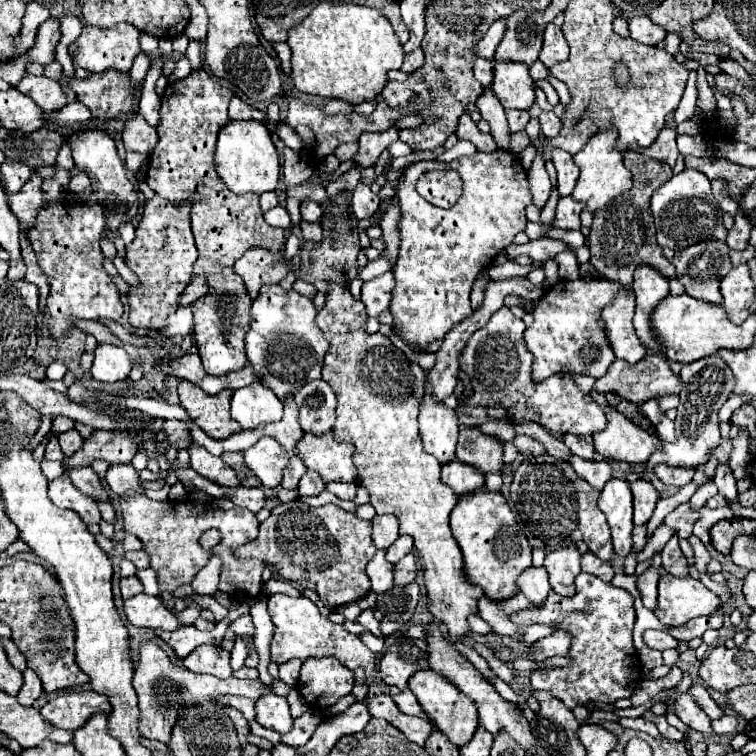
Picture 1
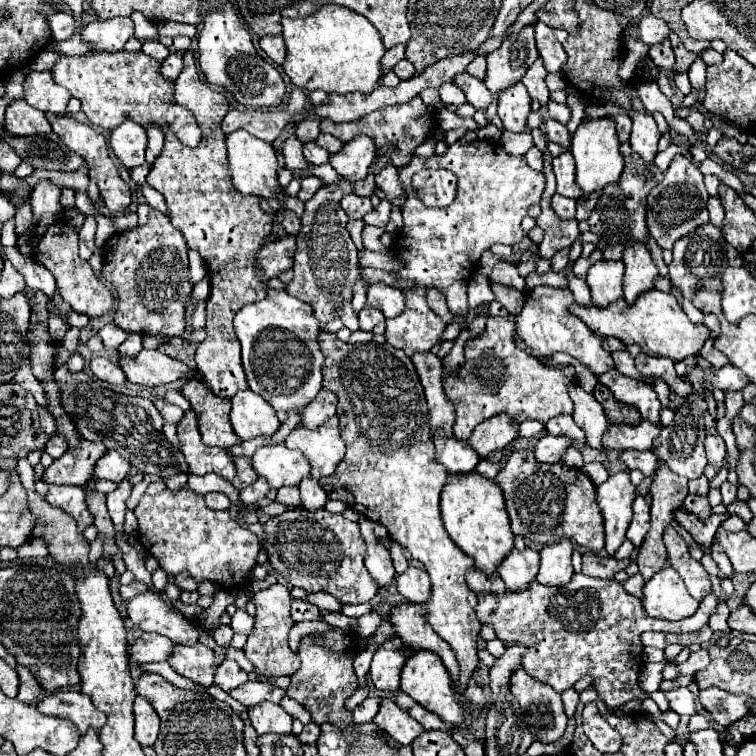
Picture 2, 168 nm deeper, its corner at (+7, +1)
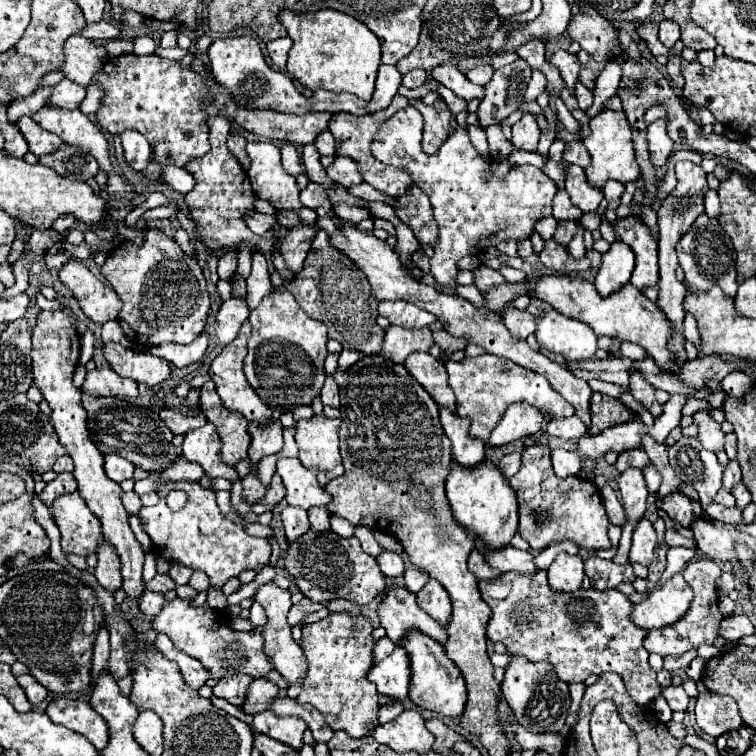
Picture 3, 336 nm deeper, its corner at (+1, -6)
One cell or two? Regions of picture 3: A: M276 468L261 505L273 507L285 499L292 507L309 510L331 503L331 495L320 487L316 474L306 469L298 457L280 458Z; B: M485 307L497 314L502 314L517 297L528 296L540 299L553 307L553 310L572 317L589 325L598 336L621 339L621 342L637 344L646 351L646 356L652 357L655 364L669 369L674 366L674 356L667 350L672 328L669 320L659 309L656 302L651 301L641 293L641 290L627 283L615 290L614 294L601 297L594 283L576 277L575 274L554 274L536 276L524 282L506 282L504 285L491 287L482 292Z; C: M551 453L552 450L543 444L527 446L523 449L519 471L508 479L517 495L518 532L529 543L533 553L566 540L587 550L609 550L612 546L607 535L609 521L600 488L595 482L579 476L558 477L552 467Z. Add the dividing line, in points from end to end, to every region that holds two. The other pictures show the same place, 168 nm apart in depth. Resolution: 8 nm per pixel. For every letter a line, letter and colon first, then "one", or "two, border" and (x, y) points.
A: two, border (276, 471), (285, 487), (285, 498)
B: one
C: one

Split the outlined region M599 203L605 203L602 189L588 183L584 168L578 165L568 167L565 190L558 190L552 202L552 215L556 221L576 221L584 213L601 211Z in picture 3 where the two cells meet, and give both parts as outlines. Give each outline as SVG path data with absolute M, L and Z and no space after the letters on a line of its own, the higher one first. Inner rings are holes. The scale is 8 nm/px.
M570 164L568 167L565 190L569 194L571 202L579 207L583 214L601 211L602 206L599 208L599 203L602 203L602 205L605 203L602 189L592 187L588 183L584 168L578 165Z
M558 190L552 202L552 215L557 222L565 220L577 222L584 214L571 202L566 190Z

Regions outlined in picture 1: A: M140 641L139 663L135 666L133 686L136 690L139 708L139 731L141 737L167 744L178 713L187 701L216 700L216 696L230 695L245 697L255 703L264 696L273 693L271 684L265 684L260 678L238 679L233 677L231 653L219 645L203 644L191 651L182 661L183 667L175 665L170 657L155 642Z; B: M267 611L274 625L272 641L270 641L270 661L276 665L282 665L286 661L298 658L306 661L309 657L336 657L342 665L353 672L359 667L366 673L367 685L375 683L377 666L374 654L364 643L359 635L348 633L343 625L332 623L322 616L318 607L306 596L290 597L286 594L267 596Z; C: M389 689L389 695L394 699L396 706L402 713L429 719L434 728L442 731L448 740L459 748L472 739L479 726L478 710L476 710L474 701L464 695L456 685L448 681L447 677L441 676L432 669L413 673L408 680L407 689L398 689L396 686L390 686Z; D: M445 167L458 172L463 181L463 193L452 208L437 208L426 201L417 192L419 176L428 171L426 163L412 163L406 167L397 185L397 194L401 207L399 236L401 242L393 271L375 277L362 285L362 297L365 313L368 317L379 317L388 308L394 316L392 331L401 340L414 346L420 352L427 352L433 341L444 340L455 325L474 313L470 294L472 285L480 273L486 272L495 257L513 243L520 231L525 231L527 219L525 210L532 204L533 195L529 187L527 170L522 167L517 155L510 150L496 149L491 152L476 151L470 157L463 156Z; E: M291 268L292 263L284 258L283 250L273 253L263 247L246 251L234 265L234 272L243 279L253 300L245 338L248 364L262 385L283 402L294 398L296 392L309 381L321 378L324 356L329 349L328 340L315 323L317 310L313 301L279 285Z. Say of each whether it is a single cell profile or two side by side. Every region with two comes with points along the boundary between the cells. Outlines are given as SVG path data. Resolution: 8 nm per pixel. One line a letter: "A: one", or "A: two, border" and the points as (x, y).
A: two, border (183, 667), (197, 673), (208, 673), (220, 678), (231, 676)
B: one
C: two, border (407, 688), (418, 703), (428, 718)
D: two, border (393, 271), (394, 288), (389, 308)
E: two, border (278, 284), (266, 283), (252, 299)

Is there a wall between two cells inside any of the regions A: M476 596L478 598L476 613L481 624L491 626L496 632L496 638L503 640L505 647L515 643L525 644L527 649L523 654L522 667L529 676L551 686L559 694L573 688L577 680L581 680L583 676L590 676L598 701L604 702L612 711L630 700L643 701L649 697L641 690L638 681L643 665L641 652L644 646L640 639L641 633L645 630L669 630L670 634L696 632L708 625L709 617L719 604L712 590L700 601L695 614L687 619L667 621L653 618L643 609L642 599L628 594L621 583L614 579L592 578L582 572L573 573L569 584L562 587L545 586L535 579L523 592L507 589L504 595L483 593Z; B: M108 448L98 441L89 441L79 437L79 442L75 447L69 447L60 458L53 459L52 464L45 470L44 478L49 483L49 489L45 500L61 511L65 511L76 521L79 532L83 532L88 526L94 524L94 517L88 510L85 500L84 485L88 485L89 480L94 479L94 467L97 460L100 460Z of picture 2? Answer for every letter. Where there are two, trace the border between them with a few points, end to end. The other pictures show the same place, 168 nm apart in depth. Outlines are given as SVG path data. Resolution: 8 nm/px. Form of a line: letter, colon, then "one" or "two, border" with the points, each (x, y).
A: one
B: two, border (49, 484), (67, 483), (82, 487)

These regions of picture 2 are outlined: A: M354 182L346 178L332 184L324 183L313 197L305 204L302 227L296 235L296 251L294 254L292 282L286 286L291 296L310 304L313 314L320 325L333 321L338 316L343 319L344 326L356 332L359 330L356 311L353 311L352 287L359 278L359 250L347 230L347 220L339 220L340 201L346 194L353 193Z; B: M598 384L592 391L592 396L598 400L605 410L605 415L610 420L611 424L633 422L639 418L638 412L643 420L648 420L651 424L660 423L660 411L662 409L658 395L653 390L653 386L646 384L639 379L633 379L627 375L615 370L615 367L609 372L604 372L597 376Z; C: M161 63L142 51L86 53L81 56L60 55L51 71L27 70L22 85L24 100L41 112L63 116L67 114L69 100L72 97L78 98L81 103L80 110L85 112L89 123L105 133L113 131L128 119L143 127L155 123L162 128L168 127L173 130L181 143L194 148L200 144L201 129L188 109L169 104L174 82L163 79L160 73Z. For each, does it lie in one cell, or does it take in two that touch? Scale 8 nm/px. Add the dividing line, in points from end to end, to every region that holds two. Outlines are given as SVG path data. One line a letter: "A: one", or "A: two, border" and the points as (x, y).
A: one
B: two, border (598, 383), (602, 383), (618, 400), (637, 409)
C: two, border (50, 71), (52, 78), (72, 96)

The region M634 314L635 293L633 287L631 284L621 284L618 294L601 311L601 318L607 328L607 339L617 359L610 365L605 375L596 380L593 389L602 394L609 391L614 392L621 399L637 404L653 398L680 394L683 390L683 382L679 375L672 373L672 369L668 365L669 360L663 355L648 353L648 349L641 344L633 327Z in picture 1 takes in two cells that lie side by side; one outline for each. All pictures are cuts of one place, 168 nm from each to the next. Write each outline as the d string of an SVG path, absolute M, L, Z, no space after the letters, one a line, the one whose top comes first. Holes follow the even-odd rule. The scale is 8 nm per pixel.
M621 284L612 302L605 305L601 318L607 328L607 339L617 359L635 364L648 354L633 327L635 293L631 284Z
M648 353L644 359L635 364L627 363L623 359L616 359L605 375L596 380L593 389L602 394L609 391L614 392L621 399L637 404L647 402L653 398L680 394L683 390L683 382L679 375L672 373L668 364L669 360L665 356L653 353Z

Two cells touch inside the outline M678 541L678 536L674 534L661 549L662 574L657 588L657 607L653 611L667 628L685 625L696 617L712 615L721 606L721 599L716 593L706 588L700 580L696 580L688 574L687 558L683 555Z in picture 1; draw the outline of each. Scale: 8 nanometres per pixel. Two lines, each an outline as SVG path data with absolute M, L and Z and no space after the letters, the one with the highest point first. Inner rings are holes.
M674 534L668 542L663 545L661 549L661 564L662 571L668 572L677 577L686 577L688 573L687 558L683 555L680 545L678 544L679 538Z
M662 571L657 590L657 607L653 613L667 628L712 615L721 606L718 595L690 574L683 578Z

